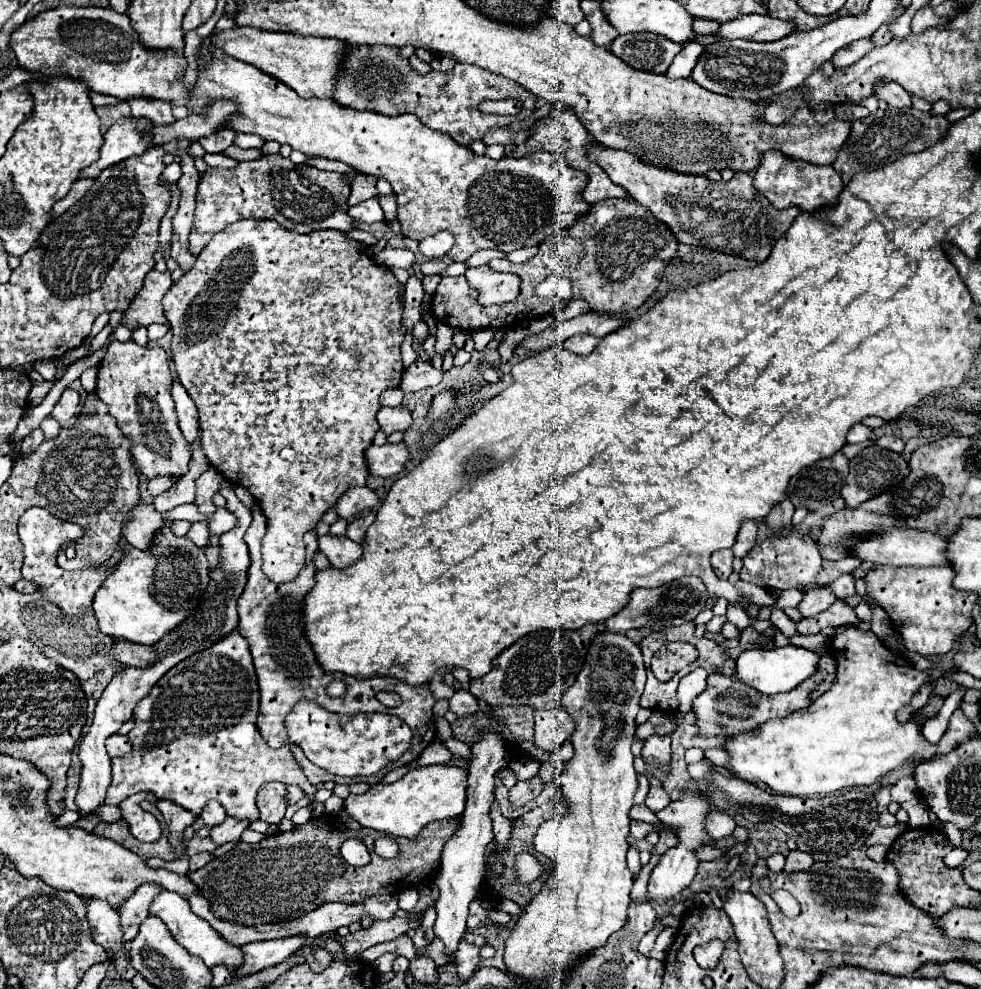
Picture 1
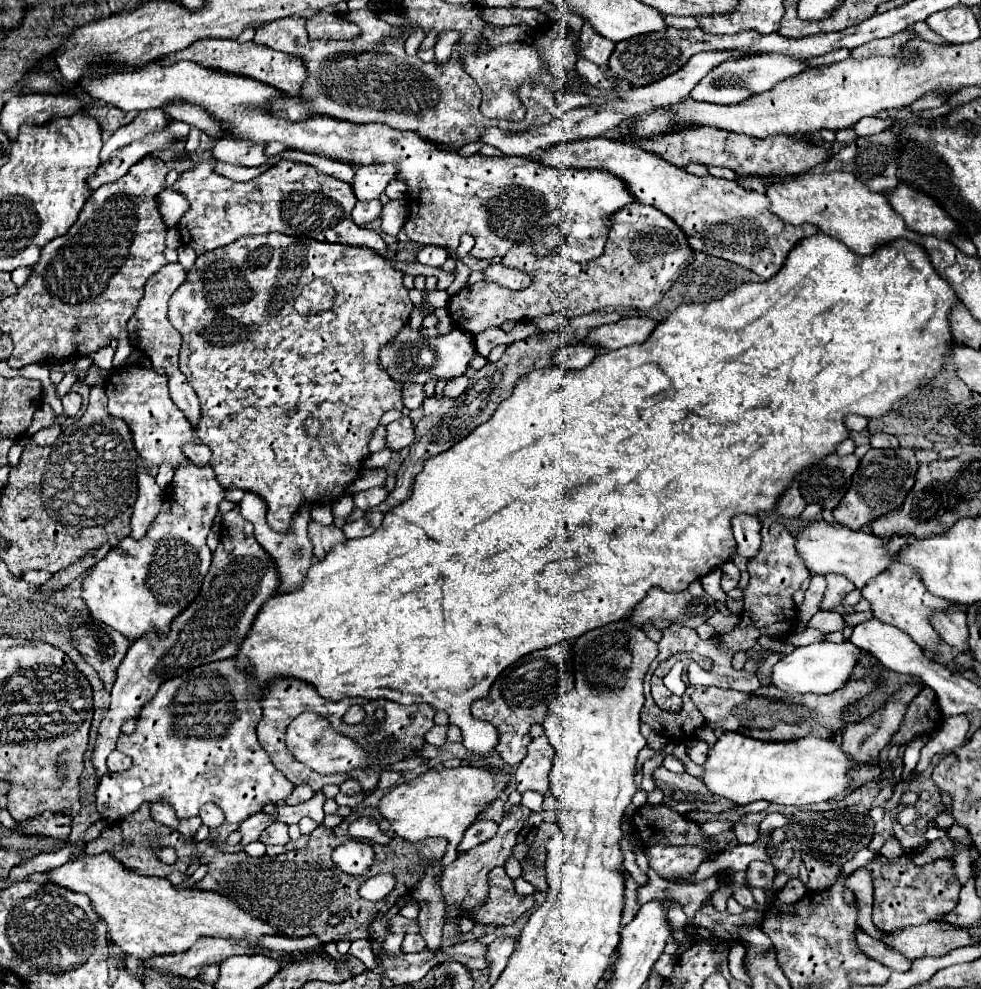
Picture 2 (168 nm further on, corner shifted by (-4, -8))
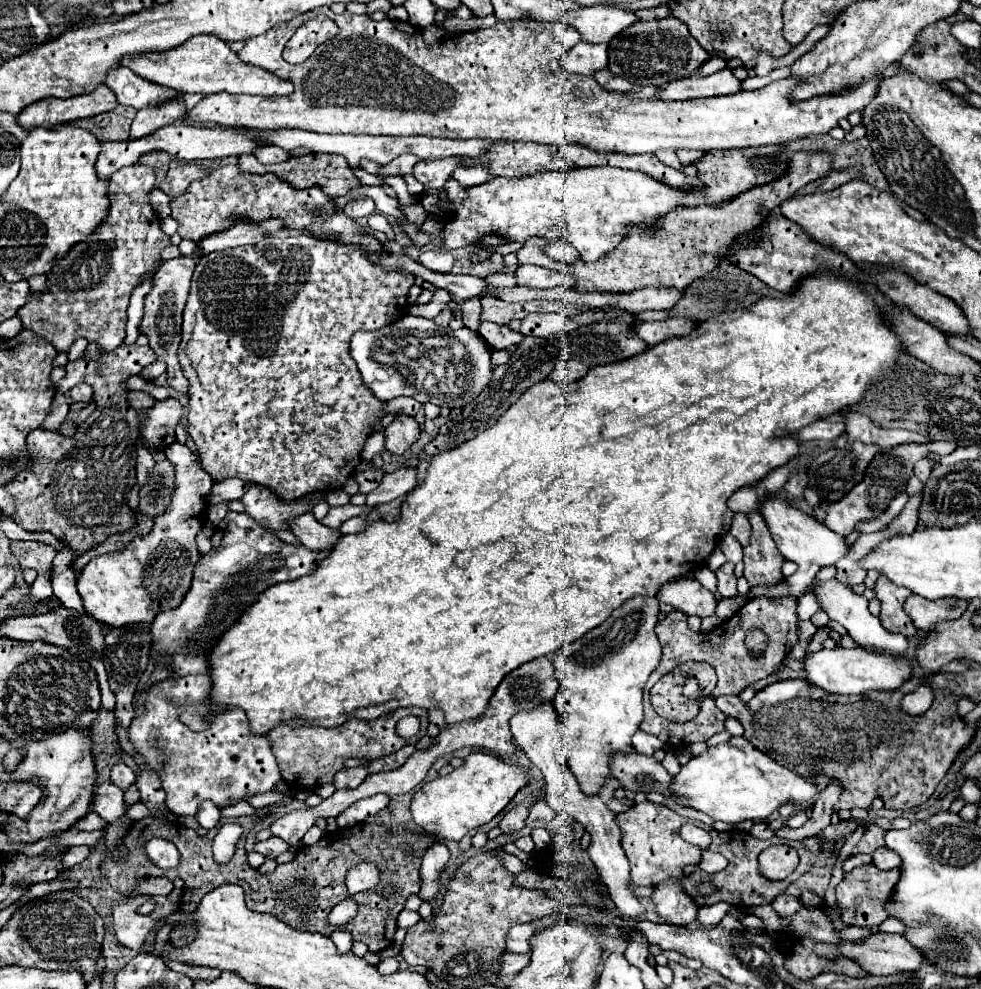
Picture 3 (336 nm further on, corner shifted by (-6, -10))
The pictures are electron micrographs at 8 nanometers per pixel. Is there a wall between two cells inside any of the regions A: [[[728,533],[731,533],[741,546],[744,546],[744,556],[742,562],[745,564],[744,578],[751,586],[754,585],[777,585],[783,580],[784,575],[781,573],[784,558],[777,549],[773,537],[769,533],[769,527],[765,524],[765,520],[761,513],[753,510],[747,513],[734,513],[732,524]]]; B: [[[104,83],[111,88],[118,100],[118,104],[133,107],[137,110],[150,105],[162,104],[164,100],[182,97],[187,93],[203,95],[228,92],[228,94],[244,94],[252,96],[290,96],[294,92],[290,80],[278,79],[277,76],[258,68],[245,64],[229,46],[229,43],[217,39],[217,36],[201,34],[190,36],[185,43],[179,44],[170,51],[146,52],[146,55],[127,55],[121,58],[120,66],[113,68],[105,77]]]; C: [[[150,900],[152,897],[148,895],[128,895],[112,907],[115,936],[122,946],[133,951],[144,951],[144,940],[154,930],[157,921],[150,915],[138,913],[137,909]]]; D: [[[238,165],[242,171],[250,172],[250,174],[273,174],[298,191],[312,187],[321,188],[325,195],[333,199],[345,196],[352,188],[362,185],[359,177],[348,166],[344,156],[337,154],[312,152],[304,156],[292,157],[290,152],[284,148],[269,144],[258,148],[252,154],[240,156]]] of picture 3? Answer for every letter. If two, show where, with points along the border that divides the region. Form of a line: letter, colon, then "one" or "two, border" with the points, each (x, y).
A: two, border (747, 515), (746, 518), (750, 524), (751, 532), (748, 543), (744, 547)
B: two, border (120, 66), (125, 65), (144, 79), (166, 87), (172, 87), (181, 95)
C: one
D: two, border (252, 154), (262, 163), (266, 164), (285, 161), (291, 157)

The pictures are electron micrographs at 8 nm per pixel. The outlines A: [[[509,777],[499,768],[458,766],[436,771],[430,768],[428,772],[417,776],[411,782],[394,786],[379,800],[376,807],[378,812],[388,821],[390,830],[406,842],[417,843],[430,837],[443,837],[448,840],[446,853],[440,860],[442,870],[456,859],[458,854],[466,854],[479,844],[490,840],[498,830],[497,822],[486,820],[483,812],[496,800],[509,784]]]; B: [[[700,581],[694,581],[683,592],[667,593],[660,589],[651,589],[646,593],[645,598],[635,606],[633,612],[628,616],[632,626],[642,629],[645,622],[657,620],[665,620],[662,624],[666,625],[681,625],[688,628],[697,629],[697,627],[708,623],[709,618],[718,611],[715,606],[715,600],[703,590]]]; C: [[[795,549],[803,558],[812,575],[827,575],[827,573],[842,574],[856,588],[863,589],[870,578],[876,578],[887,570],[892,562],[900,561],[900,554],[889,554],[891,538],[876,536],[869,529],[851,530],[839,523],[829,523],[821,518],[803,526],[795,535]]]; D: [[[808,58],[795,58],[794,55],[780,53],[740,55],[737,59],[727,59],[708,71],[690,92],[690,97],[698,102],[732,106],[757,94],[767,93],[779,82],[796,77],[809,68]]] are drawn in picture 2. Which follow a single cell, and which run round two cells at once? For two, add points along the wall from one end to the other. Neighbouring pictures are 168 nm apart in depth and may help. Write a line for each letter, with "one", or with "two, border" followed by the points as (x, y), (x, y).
A: two, border (482, 813), (479, 813), (467, 826), (456, 845), (455, 850), (458, 853)
B: one
C: one
D: one

